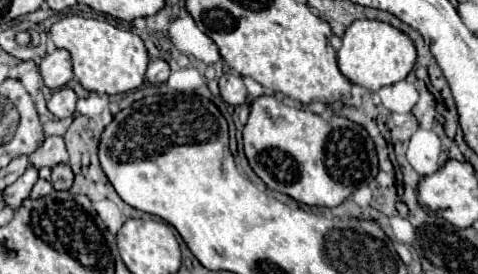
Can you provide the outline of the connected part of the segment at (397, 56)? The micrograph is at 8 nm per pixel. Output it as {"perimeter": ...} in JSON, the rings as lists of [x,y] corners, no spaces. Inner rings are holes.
{"perimeter":[[[359,19],[353,21],[345,35],[343,35],[343,45],[337,51],[337,65],[339,71],[353,81],[355,85],[379,91],[381,87],[393,85],[409,75],[417,59],[415,45],[409,35],[393,27],[391,23],[385,21],[375,21],[375,19]]]}

